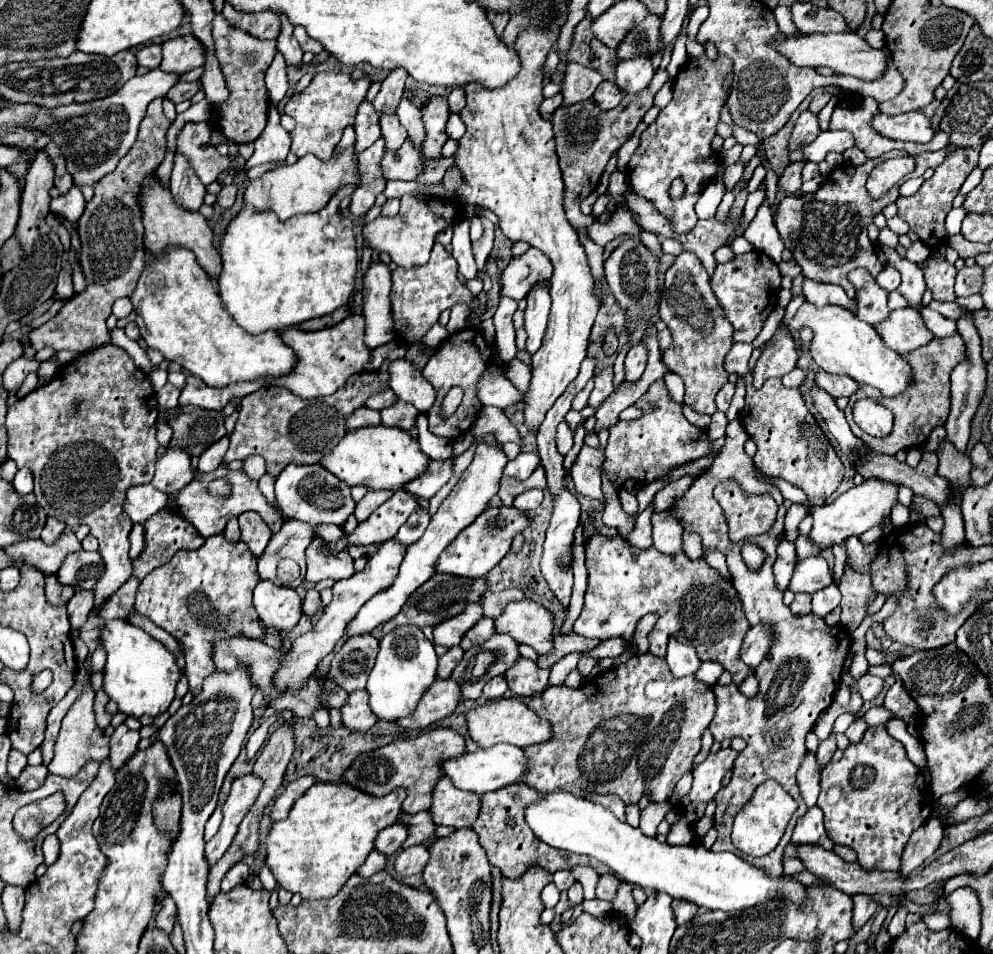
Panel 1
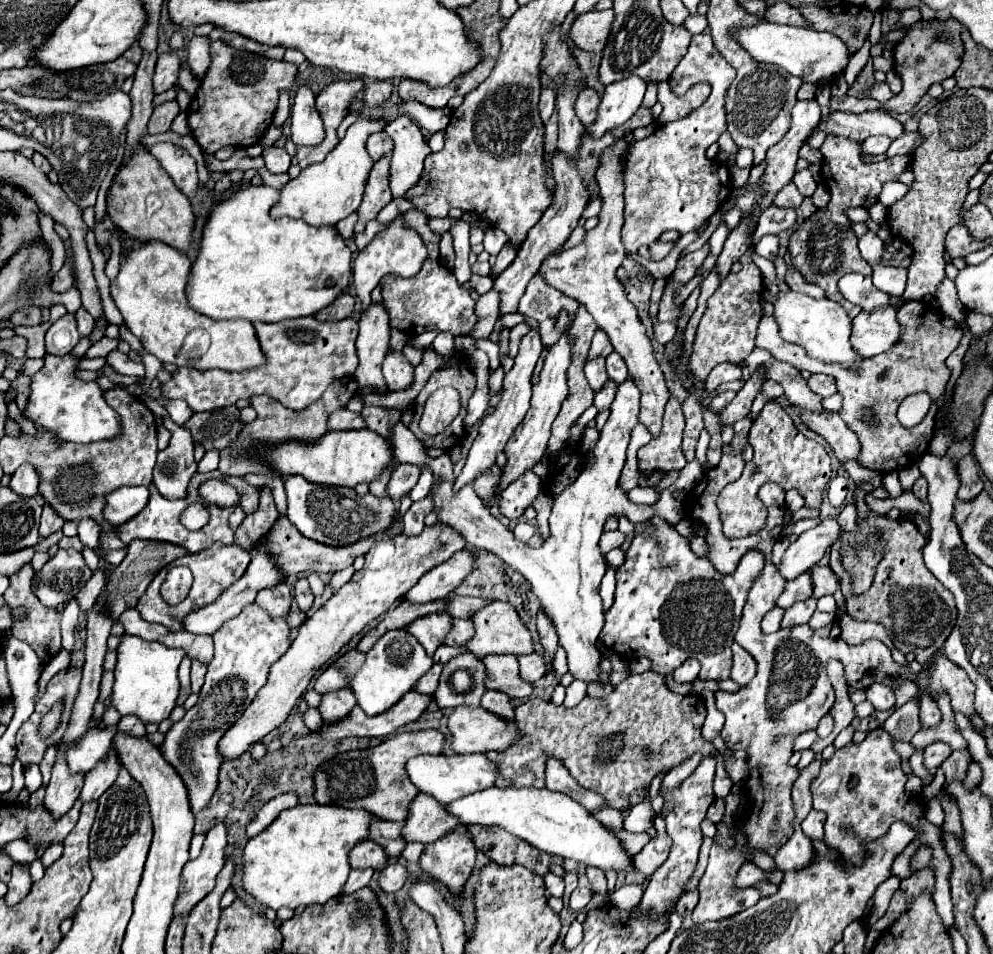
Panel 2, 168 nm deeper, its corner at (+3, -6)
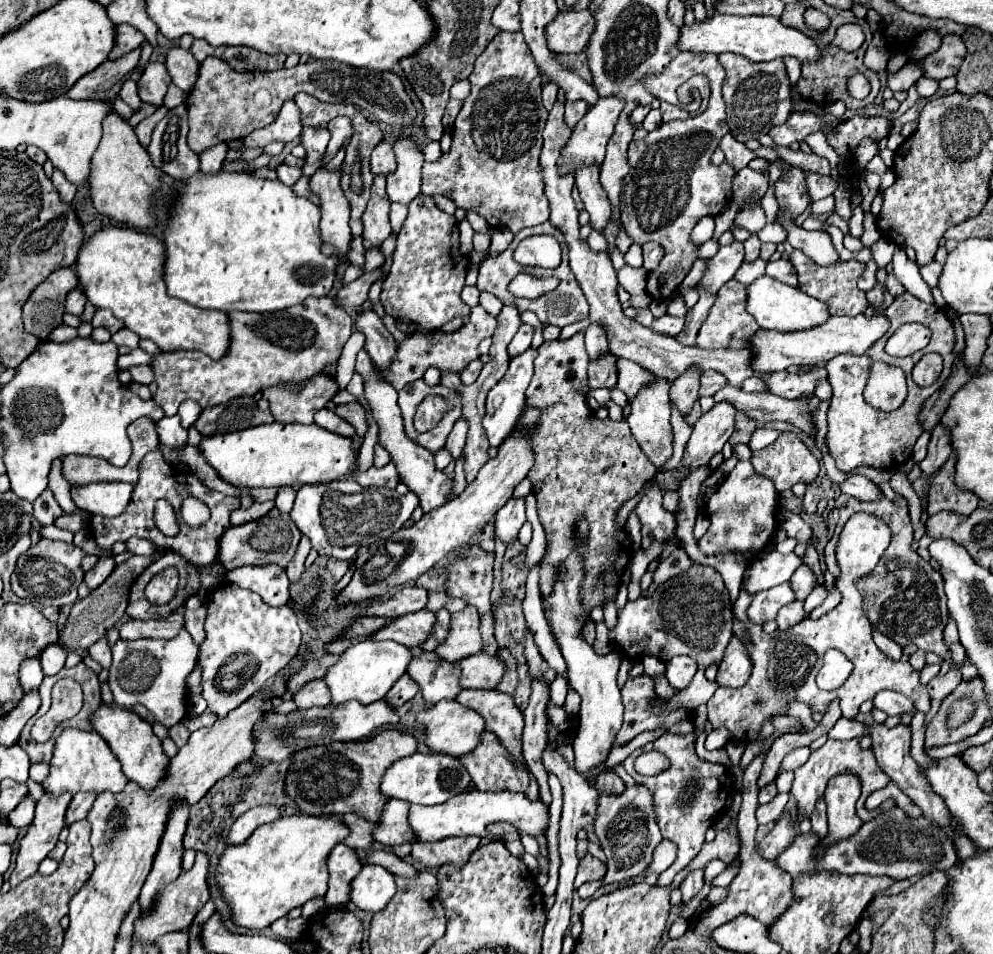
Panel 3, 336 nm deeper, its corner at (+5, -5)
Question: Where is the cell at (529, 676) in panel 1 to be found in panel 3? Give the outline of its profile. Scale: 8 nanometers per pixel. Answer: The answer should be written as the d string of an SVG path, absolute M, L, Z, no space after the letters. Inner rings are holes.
M476 653L458 661L460 665L460 687L462 689L494 689L504 675L504 663L498 657Z

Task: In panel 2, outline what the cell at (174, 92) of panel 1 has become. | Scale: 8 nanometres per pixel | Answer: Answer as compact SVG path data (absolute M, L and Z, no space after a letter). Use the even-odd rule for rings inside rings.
M164 102L160 106L154 108L154 114L150 118L150 134L158 134L158 132L166 132L170 128L170 122L174 120L174 116L180 112L178 102Z

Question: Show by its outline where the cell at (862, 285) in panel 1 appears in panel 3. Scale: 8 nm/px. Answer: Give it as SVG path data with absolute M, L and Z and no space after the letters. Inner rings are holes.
M874 261L866 263L866 269L858 279L858 289L860 291L870 291L876 285L876 269L878 269L878 265Z

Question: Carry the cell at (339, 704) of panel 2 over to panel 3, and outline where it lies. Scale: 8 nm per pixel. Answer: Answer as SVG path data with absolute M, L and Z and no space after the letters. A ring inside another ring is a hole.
M310 681L306 683L296 695L294 695L294 703L298 709L310 709L310 707L322 707L328 705L328 689L324 687L324 681Z

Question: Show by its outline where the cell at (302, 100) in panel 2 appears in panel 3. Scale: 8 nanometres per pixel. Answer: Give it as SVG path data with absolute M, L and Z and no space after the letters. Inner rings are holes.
M304 127L302 129L302 145L306 149L306 165L302 167L304 175L312 177L322 165L322 157L326 153L326 147L328 147L328 141L330 141L330 133L328 129L314 129L314 127Z

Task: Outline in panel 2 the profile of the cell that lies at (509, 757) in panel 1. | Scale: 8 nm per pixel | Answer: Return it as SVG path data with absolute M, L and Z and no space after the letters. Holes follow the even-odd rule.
M482 752L478 754L454 754L454 756L416 756L406 764L410 780L418 786L420 792L434 796L442 804L450 804L462 796L492 788L500 776L500 768Z

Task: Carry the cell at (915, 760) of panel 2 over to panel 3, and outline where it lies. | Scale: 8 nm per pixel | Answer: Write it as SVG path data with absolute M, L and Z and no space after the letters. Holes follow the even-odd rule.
M840 495L836 499L836 507L840 511L840 521L838 521L838 527L836 527L832 539L824 547L824 559L826 559L828 571L834 577L840 575L840 568L838 561L836 561L836 543L838 543L844 524L854 513L858 513L858 511L872 513L878 519L882 519L892 529L890 547L880 557L880 563L874 567L872 577L868 573L868 575L860 577L858 583L856 583L856 587L858 587L858 591L864 599L864 609L868 613L868 619L880 633L894 639L898 645L914 643L914 645L918 645L918 649L932 651L942 661L948 661L951 665L945 676L935 677L927 684L928 692L932 697L930 711L926 715L926 723L928 723L938 712L943 699L962 681L961 671L953 667L952 655L950 655L950 651L948 651L948 647L942 639L942 631L944 631L946 621L948 621L948 607L946 607L942 575L938 571L934 571L930 567L930 563L926 563L916 551L912 551L912 533L914 533L914 529L912 529L912 523L910 523L908 501L906 499L890 501L886 495L882 495L876 501L858 501L854 497Z

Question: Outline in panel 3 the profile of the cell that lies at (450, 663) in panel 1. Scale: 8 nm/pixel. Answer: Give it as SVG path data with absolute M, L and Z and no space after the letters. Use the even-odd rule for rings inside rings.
M402 675L392 689L388 691L388 695L384 697L384 701L392 707L402 707L406 701L410 701L416 693L420 691L420 687L416 687L416 683L412 683L412 679L408 679L408 675Z

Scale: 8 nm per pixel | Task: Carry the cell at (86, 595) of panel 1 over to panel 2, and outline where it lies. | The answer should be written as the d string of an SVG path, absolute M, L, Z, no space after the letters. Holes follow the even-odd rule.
M96 570L94 576L92 576L92 580L88 580L88 584L76 594L76 602L78 602L78 606L80 606L82 612L88 612L88 608L94 606L100 590L104 588L104 580L106 580L106 576L102 576L102 572Z

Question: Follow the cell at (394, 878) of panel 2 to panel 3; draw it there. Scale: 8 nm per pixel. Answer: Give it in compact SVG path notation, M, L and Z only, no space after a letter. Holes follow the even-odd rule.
M366 865L352 881L350 901L368 913L378 913L396 893L396 881L390 871L378 865Z

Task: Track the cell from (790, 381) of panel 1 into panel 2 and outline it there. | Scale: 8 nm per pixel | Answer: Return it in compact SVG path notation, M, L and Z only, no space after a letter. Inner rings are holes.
M766 380L762 384L762 390L758 392L758 396L754 398L754 404L752 404L752 412L750 412L750 420L754 420L754 416L760 412L760 408L768 402L768 400L774 400L774 398L780 398L780 384L774 382L774 380Z

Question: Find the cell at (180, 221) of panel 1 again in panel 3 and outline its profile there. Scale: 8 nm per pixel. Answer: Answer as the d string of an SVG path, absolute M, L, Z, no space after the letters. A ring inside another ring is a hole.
M108 111L104 123L104 135L90 159L90 193L98 213L114 219L120 225L146 229L154 225L154 213L150 209L150 197L160 189L160 171L152 165L150 155L138 143L134 129L116 113Z

